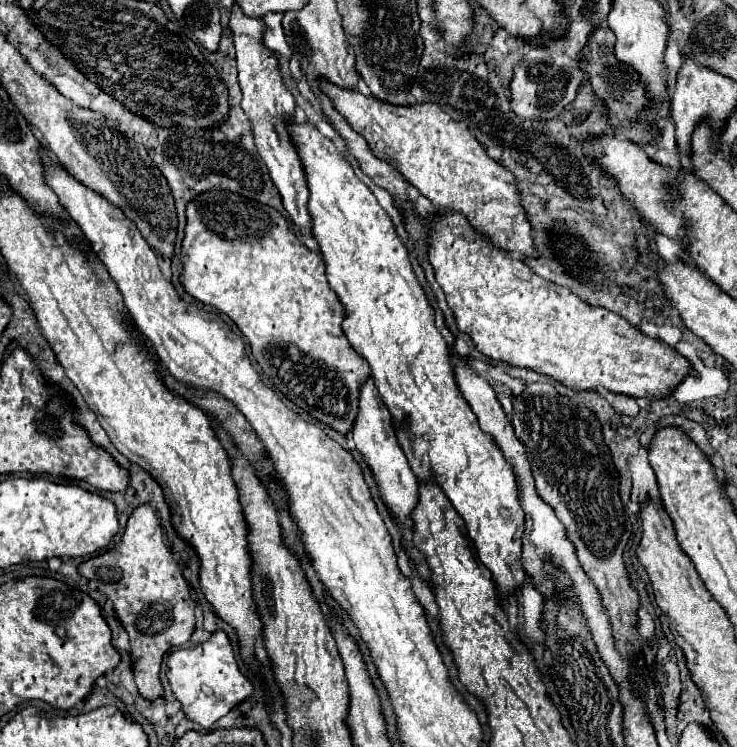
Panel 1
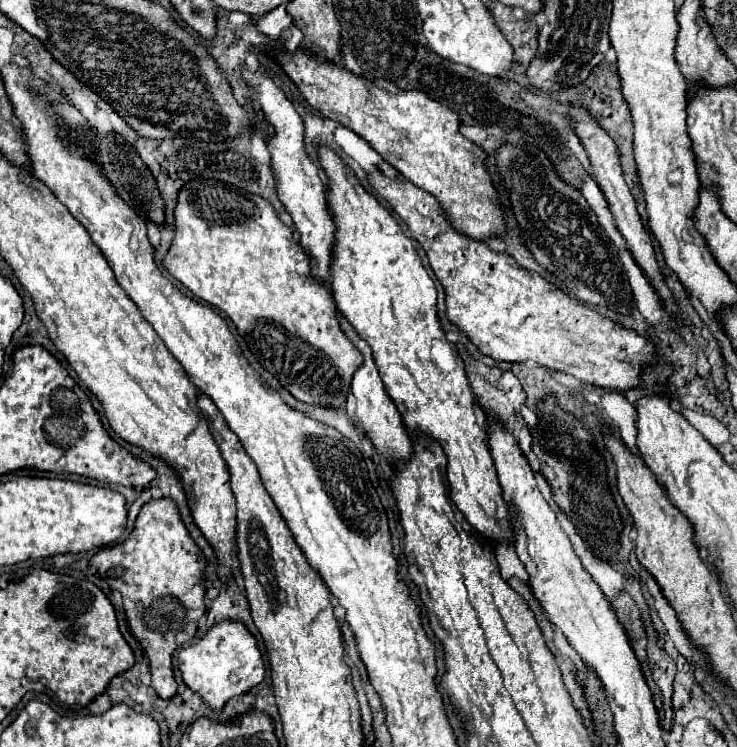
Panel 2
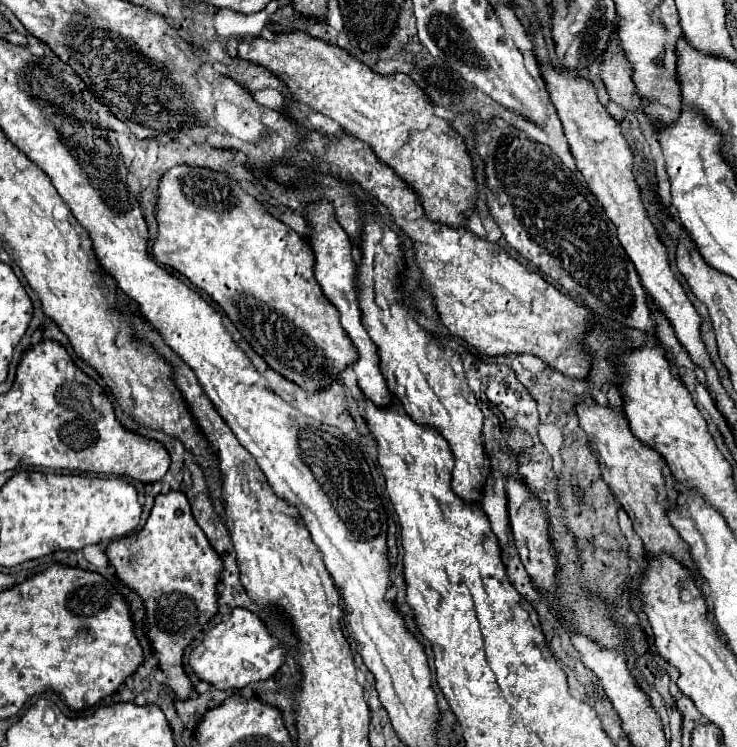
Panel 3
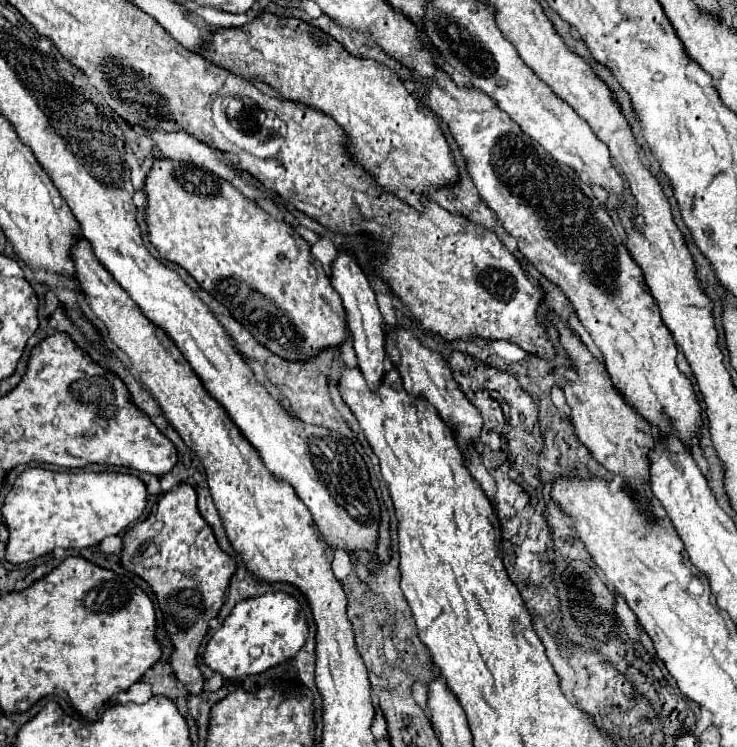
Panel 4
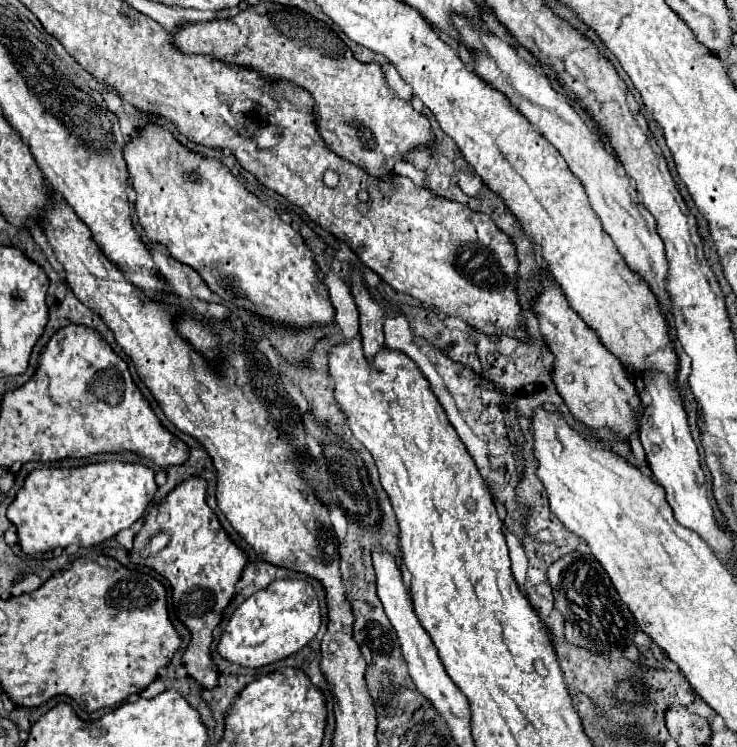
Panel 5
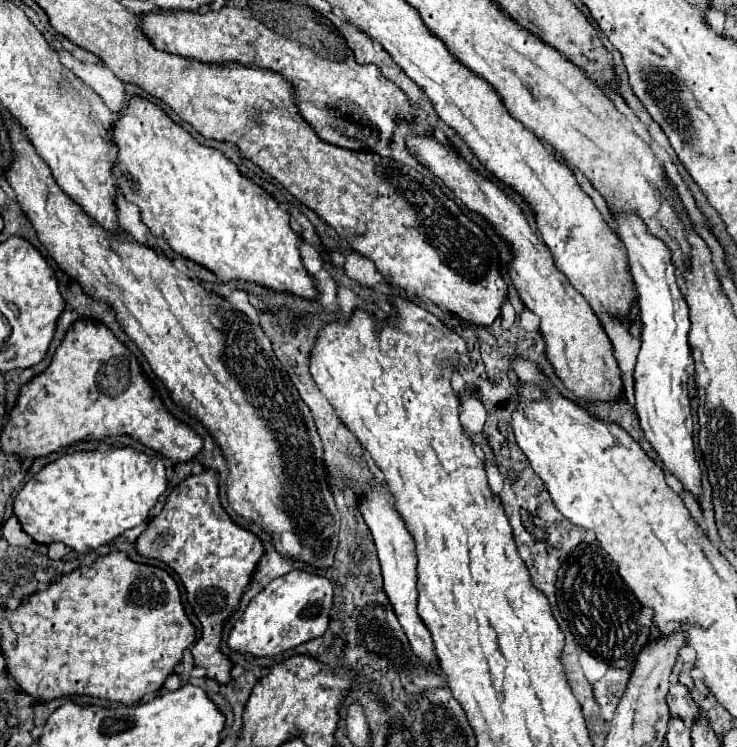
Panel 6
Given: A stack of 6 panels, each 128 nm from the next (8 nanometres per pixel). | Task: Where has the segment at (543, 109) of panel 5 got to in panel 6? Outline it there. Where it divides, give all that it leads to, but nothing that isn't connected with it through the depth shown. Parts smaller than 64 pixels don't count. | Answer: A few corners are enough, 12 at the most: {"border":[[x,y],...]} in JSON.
{"border":[[614,214],[642,320],[636,414],[694,498],[688,304],[670,250]]}

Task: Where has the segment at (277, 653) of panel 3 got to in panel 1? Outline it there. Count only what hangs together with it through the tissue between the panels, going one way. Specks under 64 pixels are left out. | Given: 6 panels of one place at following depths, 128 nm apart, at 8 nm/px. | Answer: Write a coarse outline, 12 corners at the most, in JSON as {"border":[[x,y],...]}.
{"border":[[216,630],[174,650],[166,676],[204,728],[254,692]]}

